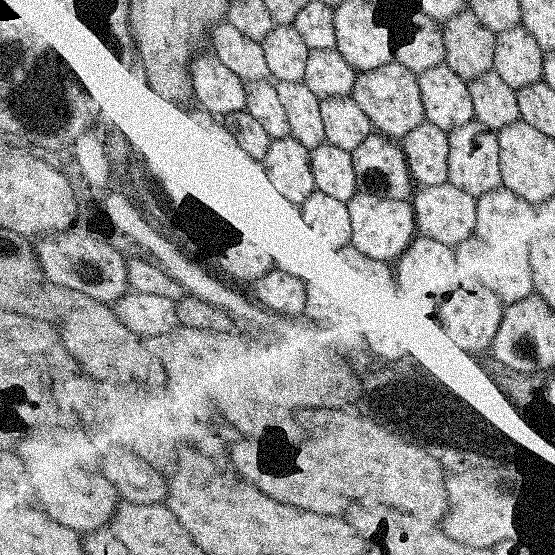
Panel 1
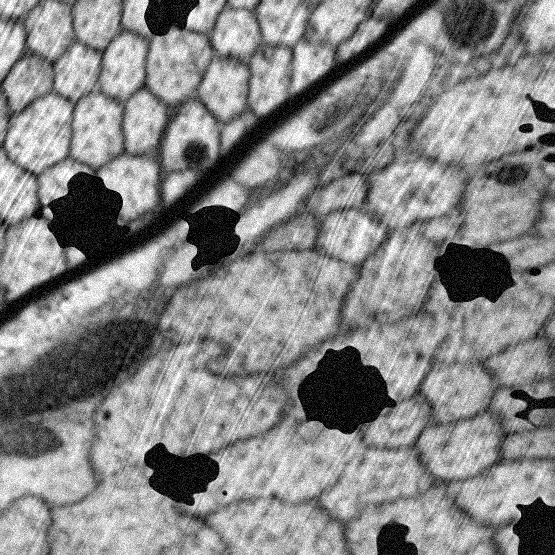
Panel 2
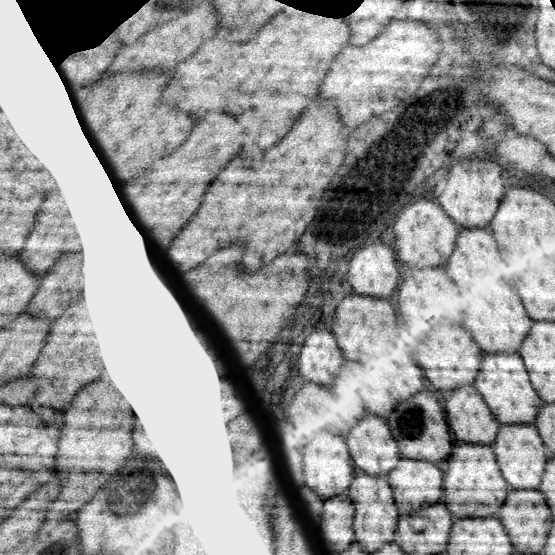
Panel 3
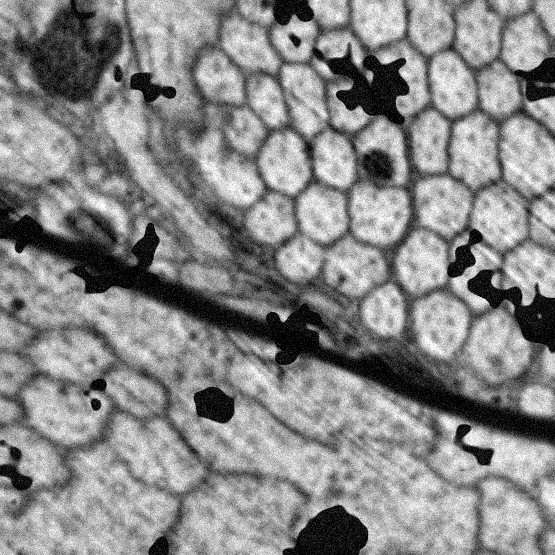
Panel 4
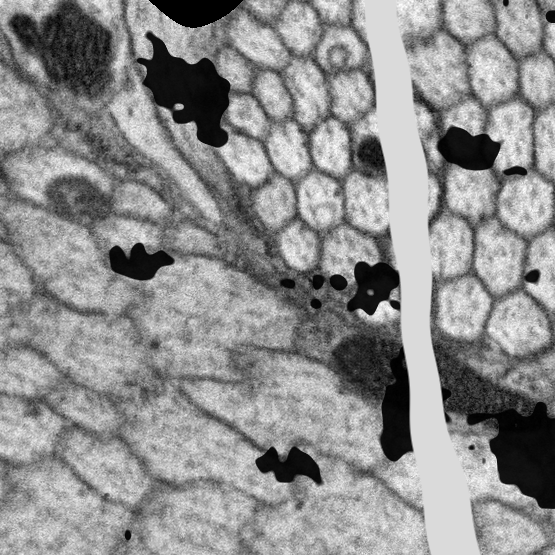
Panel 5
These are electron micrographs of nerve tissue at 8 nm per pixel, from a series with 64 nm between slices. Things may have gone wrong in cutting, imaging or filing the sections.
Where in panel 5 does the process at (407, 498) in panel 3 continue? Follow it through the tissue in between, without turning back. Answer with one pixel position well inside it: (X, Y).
(355, 95)

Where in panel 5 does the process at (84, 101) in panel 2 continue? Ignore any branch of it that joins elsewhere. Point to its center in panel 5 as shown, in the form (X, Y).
(509, 147)

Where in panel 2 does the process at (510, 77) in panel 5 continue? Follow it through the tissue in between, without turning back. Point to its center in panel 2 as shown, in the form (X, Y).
(120, 73)

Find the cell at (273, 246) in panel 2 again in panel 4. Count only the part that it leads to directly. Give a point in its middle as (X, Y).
(198, 275)

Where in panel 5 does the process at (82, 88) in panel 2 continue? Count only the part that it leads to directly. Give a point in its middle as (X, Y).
(542, 87)

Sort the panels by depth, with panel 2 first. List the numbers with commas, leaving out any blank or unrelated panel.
2, 1, 4, 3, 5

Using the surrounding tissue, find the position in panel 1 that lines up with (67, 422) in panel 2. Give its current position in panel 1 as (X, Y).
(479, 470)

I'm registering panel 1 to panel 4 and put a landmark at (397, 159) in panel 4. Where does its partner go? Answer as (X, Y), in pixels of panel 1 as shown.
(398, 177)

